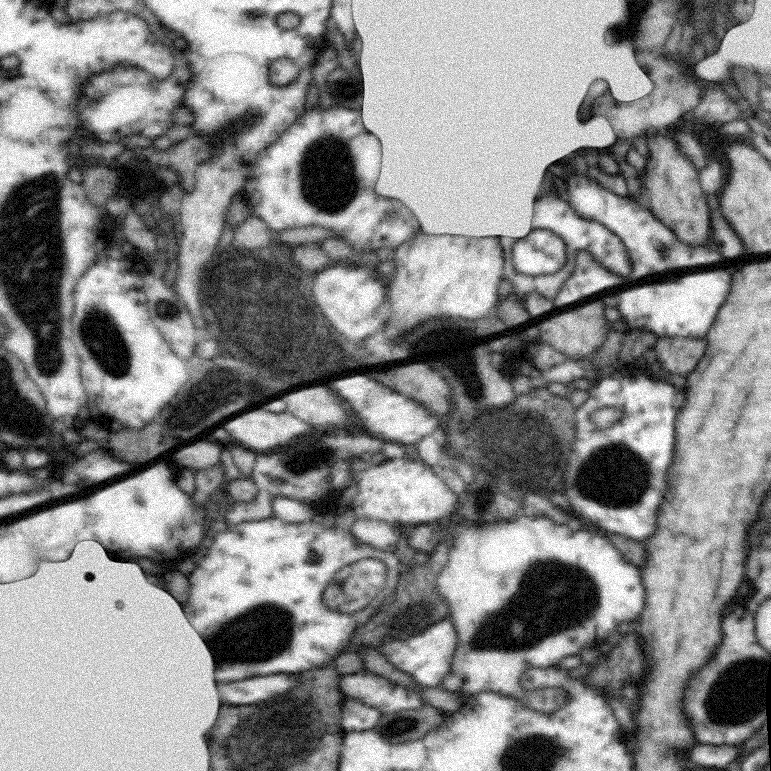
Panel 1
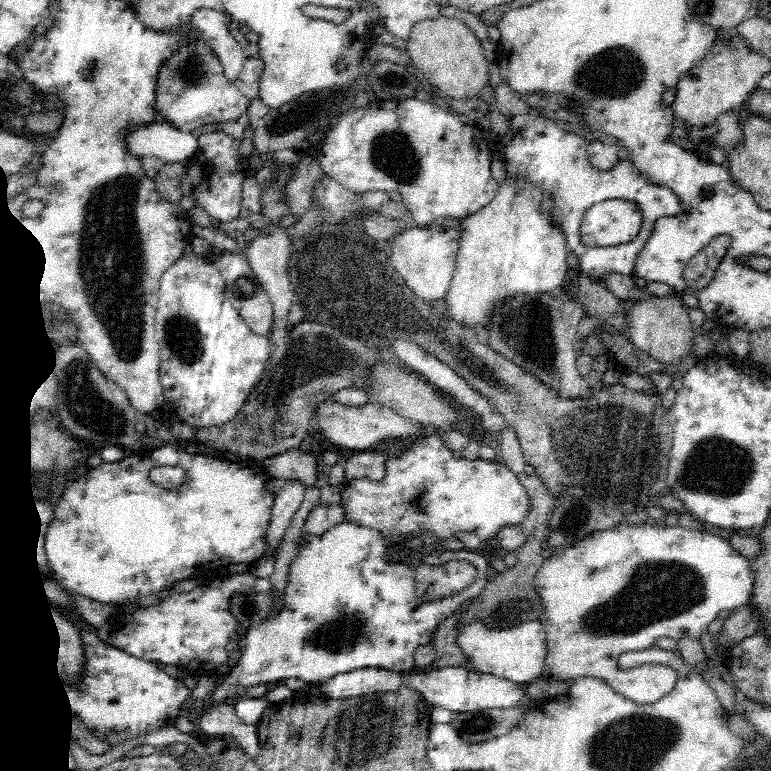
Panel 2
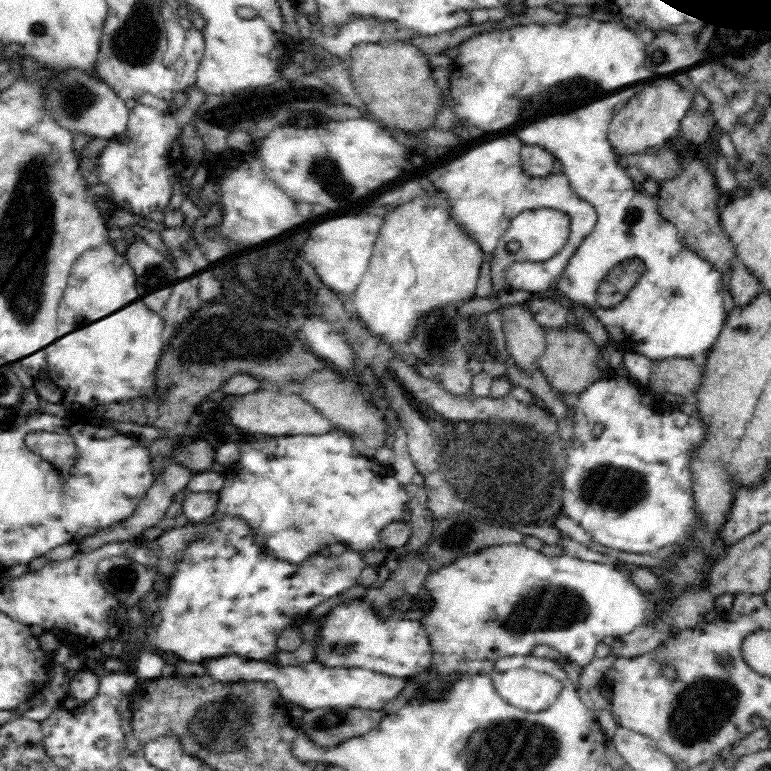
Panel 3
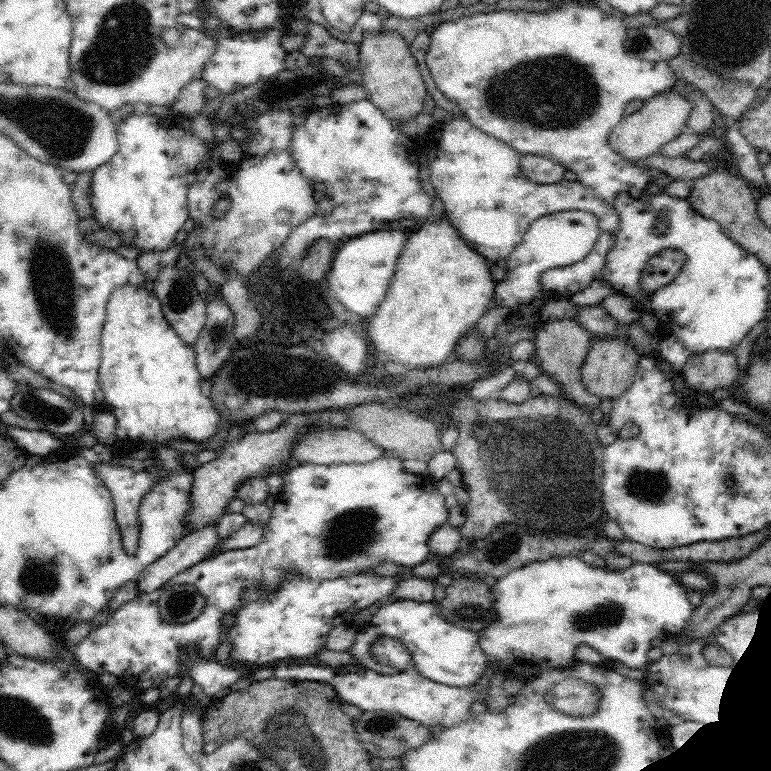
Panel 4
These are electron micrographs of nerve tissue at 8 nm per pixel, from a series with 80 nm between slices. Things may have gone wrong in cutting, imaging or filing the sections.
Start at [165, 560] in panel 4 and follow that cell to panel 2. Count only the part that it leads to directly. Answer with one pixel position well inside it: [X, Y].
[290, 498]

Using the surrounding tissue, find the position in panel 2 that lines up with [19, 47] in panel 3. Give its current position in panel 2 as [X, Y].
[70, 94]

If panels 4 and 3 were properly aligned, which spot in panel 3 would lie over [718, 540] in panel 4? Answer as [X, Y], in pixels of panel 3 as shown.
[690, 544]

